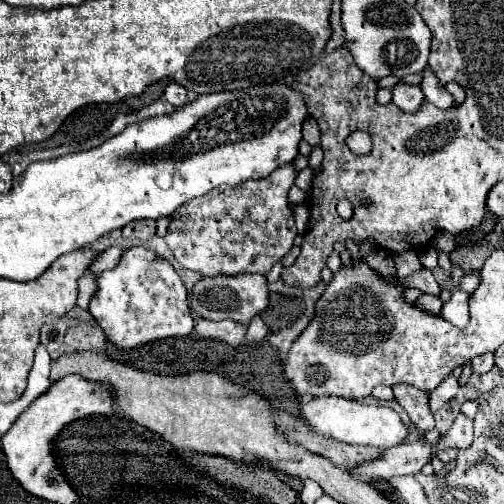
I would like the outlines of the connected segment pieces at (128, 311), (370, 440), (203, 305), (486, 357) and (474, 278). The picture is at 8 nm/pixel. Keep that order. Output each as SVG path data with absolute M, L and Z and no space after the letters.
M127 248L113 270L97 276L97 292L89 302L89 312L105 332L107 340L121 350L135 350L147 342L173 336L189 336L195 320L191 318L187 288L175 268L147 248Z
M317 398L301 406L303 418L315 428L317 434L347 442L347 444L361 444L361 446L399 446L409 430L401 422L399 414L389 406L365 406L361 402L351 402L347 398Z
M237 274L237 276L217 276L201 278L191 292L191 308L209 320L233 320L239 324L249 324L253 316L261 314L269 304L267 280L261 274Z
M487 352L483 356L473 358L471 364L473 364L473 372L479 372L479 374L481 372L489 372L493 368L493 352Z
M475 272L475 274L465 274L465 276L463 276L463 280L461 280L461 290L463 290L463 292L473 294L473 292L477 290L477 286L479 286L479 272Z

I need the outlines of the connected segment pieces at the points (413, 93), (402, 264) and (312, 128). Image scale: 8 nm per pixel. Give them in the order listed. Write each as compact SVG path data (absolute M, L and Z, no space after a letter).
M399 82L395 88L393 88L393 102L403 110L403 112L417 112L423 104L425 96L423 96L423 90L421 86L413 86L413 84L405 84L405 82Z
M413 250L395 256L395 266L397 266L397 276L395 276L397 280L403 280L405 276L409 276L409 274L413 274L413 272L423 268L419 258L417 258L417 252L413 252Z
M309 118L303 126L303 140L309 142L311 146L319 146L321 144L321 132L319 132L319 126L313 118Z

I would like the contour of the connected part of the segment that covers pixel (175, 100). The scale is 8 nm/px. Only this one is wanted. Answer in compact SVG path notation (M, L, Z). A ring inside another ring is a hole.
M171 82L167 88L165 88L165 98L169 104L173 104L175 108L183 106L187 102L187 90L183 86L179 86L177 82Z

